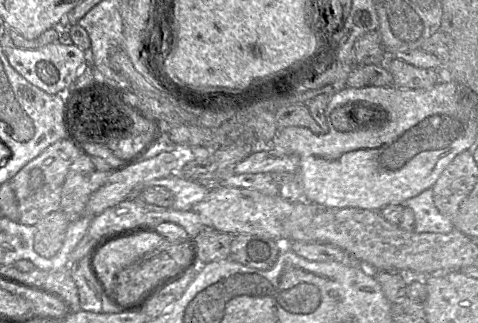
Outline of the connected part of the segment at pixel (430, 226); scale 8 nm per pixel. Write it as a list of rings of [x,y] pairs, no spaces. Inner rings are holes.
[[[432,188],[406,200],[403,205],[413,210],[415,214],[414,231],[417,233],[449,233],[454,230],[452,221],[442,215],[435,206]]]

